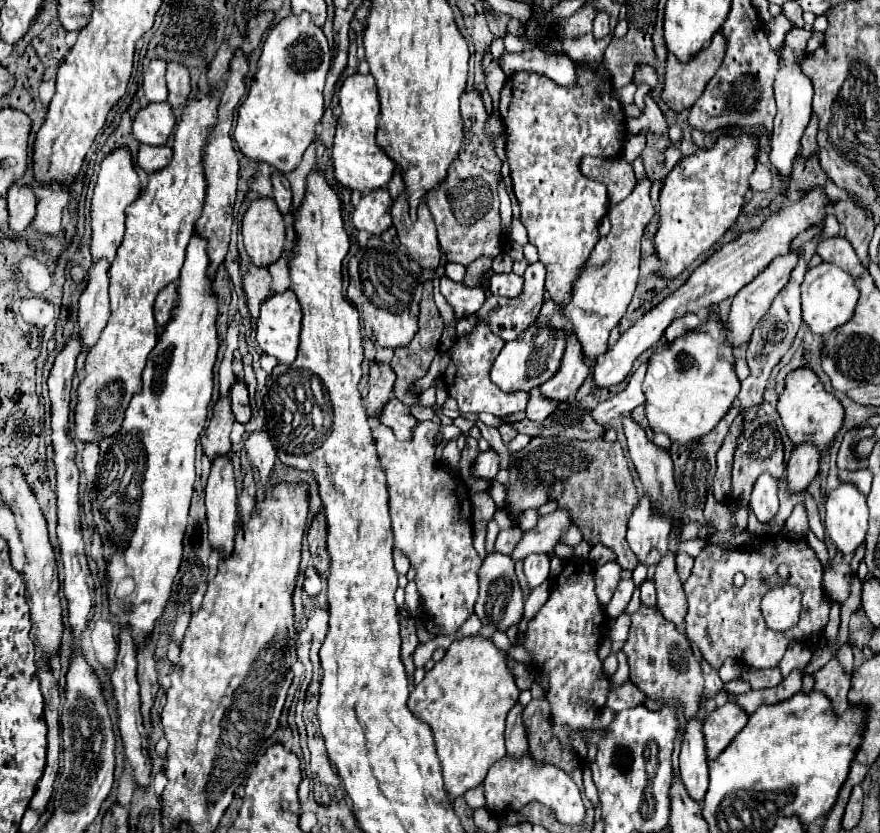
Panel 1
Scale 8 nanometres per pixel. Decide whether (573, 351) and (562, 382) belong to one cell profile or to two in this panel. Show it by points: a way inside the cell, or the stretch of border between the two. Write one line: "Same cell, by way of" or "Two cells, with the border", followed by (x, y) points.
Same cell, by way of (570, 367)

